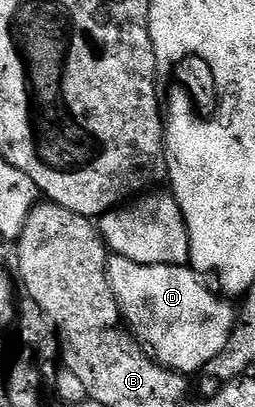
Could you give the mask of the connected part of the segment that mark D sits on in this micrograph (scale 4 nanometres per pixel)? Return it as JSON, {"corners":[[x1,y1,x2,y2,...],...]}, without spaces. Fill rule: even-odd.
{"corners":[[113,255,109,261,109,280,117,303,121,306,121,318,127,324,128,330,148,348,162,367,180,371,186,377,192,376,192,371,204,372,208,363,225,351,239,318,235,307,229,304,232,302,224,294,216,290,213,292,200,278,204,279,189,265,143,265,122,255]]}

